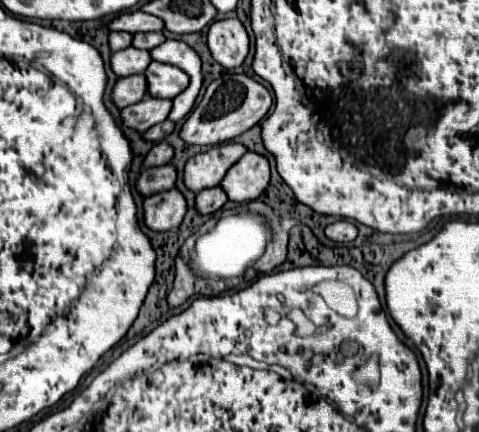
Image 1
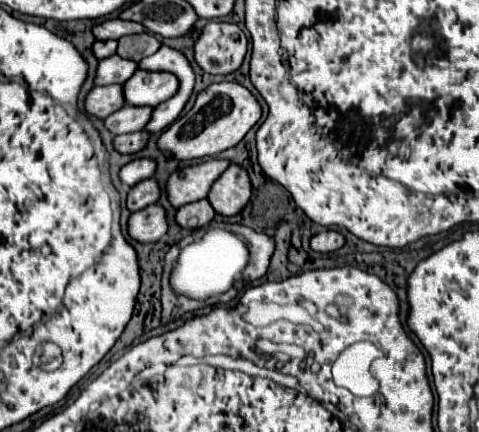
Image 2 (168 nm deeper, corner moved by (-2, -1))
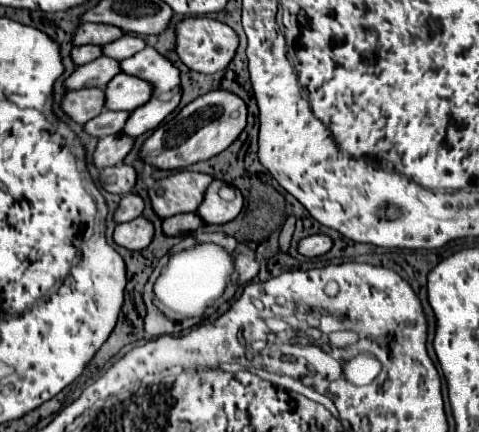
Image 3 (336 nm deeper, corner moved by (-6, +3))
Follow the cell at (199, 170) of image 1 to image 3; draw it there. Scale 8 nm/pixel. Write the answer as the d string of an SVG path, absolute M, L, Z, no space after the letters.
M177 171L165 179L155 181L149 189L151 207L157 217L167 219L179 213L193 213L203 201L207 185L213 181L211 175Z

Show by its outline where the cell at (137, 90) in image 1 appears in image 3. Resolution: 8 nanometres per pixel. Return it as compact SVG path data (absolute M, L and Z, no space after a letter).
M79 89L65 93L61 101L61 111L73 121L73 123L87 123L95 115L103 111L103 89Z

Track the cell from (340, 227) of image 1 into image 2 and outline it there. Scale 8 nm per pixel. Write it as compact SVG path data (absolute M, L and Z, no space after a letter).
M321 231L317 233L313 239L311 239L311 249L315 251L321 251L321 253L327 253L327 251L335 251L339 247L345 245L345 237L339 233L339 231Z

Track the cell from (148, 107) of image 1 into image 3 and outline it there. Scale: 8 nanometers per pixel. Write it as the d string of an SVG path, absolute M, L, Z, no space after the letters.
M105 109L105 111L99 113L99 117L89 119L83 125L83 129L85 129L85 133L89 133L93 137L103 139L107 135L119 133L123 129L123 123L127 121L127 117L129 117L127 111L109 111L109 109Z

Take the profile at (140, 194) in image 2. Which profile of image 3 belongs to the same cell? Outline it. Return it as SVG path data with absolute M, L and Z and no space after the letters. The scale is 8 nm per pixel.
M129 193L121 199L119 203L119 209L115 209L113 213L113 221L119 225L119 223L127 223L135 217L139 217L143 213L143 199L135 193Z

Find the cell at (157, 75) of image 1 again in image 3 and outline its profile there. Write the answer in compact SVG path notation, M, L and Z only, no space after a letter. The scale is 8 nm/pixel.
M115 75L105 87L105 107L111 111L133 111L149 101L153 87L131 75Z

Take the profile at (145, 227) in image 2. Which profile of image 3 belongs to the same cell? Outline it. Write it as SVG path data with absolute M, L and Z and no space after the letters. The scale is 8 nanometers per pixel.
M137 217L129 223L117 225L113 231L113 241L129 251L145 249L151 243L151 239L153 239L153 225L145 217Z

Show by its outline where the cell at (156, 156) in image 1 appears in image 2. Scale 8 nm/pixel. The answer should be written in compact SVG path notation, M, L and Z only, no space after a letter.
M141 157L141 159L135 159L131 163L127 163L123 169L121 169L121 181L123 185L131 187L147 177L153 177L155 175L155 169L157 169L157 161L149 159L149 157Z

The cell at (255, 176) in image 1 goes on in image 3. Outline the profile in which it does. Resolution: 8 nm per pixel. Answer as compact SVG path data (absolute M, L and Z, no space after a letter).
M213 181L209 187L207 187L207 193L205 193L205 199L201 201L201 205L195 209L195 213L201 217L201 221L205 225L223 225L231 219L235 219L243 207L243 197L241 193L235 195L235 199L231 201L225 201L221 199L219 195L219 189L221 189L221 181Z

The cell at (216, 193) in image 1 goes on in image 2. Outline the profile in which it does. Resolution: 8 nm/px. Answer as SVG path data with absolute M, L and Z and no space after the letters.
M199 199L195 203L183 205L177 211L177 223L185 229L197 229L205 227L215 217L215 209L207 199Z

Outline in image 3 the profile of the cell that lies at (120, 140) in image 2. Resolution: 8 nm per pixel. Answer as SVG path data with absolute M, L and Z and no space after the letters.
M123 133L99 139L99 143L93 151L93 165L97 169L113 167L125 159L125 155L129 153L131 147L133 147L133 139L123 135Z

